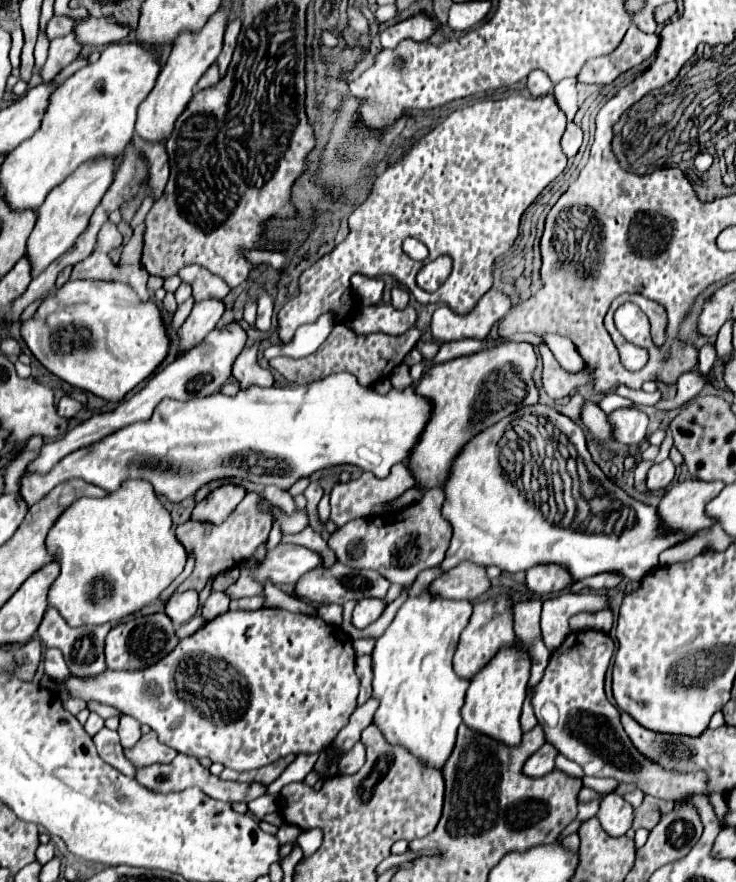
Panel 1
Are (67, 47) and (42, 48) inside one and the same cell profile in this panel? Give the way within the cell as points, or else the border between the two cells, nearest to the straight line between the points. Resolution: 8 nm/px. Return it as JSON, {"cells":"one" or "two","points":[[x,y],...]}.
{"cells":"two","points":[[37,73],[44,67],[44,64],[46,63],[47,53],[49,50],[49,41]]}

